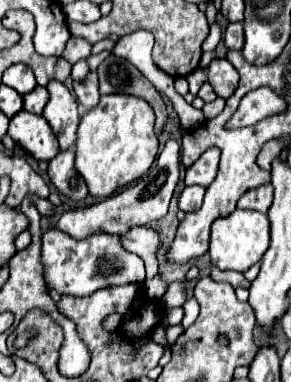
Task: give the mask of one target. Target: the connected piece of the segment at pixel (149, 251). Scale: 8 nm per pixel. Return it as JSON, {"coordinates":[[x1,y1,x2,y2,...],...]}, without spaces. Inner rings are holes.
{"coordinates":[[133,227,123,237,123,245,145,261,146,279,151,279,158,273,157,251,161,247,159,231,151,227]]}

